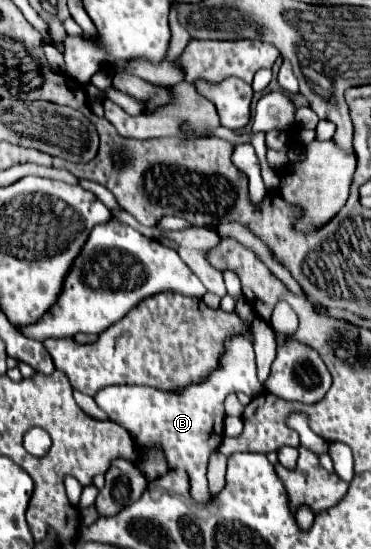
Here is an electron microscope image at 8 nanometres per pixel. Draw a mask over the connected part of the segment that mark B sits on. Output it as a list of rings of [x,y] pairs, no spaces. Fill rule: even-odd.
[[[247,336],[227,338],[223,342],[223,356],[219,356],[217,368],[199,384],[189,384],[187,388],[179,388],[175,392],[155,390],[151,386],[105,386],[97,392],[95,402],[109,416],[109,420],[129,432],[141,452],[143,448],[151,448],[151,444],[155,444],[155,448],[163,448],[169,470],[183,468],[189,476],[191,496],[205,504],[211,500],[205,476],[207,462],[211,452],[215,452],[223,440],[223,400],[229,392],[243,392],[251,398],[263,392],[263,386],[257,380],[255,354]]]

